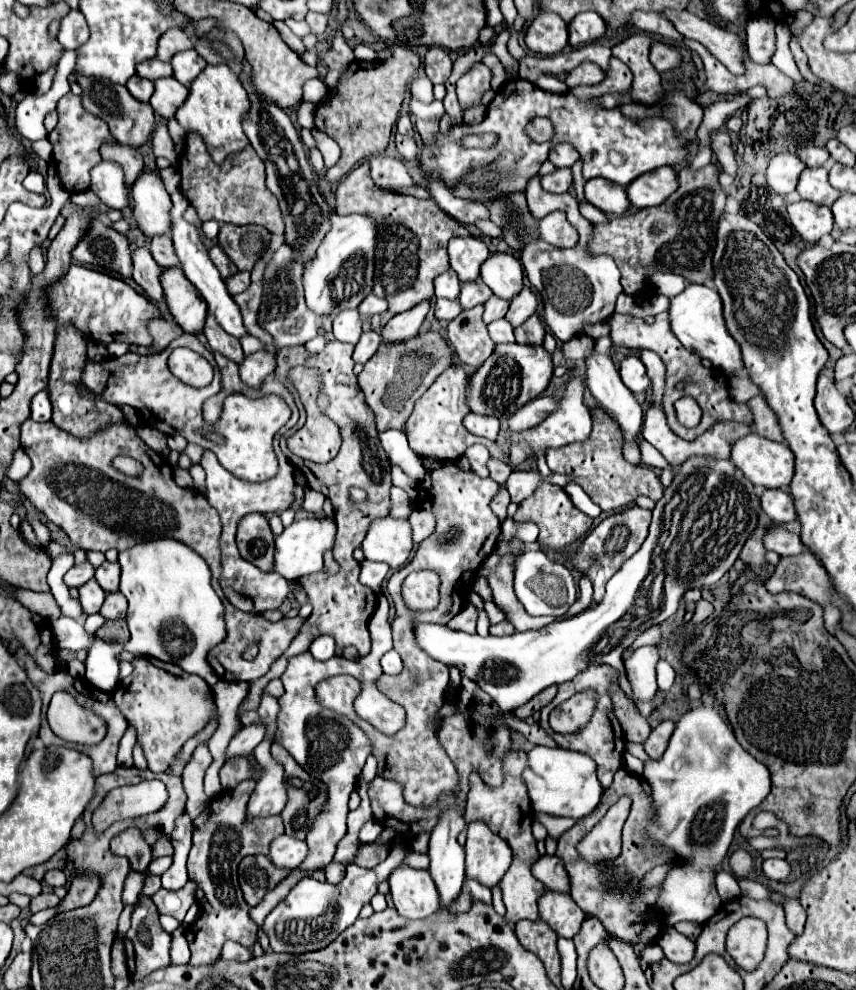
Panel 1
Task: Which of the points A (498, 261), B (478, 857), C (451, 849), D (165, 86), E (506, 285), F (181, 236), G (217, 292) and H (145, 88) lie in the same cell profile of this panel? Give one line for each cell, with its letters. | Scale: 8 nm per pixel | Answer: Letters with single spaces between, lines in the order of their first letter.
A E
B
C
D
F G
H

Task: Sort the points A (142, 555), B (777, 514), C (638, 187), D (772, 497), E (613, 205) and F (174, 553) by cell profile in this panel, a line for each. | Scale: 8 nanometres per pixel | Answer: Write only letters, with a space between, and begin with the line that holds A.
A F
B D
C
E

